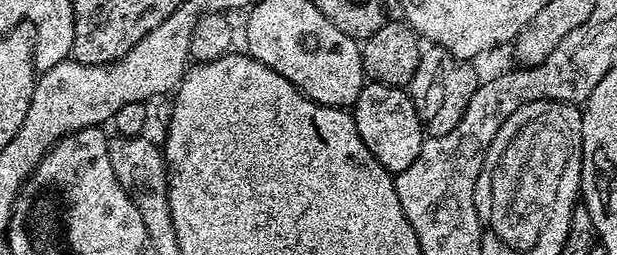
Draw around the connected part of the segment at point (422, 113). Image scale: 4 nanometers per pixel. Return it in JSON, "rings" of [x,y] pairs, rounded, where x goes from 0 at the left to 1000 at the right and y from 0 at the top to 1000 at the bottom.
{"rings":[[[707,173],[686,188],[674,294],[663,325],[661,361],[674,420],[674,451],[681,467],[689,533],[726,529],[726,514],[733,514],[733,498],[746,482],[776,329],[778,290],[768,275],[762,239],[749,239]]]}

